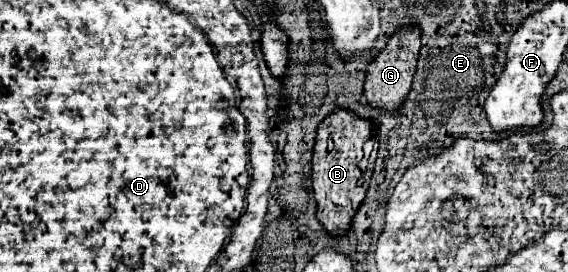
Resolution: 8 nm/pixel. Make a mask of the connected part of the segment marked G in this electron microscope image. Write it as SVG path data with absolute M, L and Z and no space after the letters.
M409 27L409 29L399 29L389 41L387 47L377 55L375 61L369 63L367 67L367 79L365 79L365 99L371 107L377 107L381 111L397 113L405 101L405 97L411 91L413 75L417 69L417 57L419 57L419 43L421 31L419 27Z

